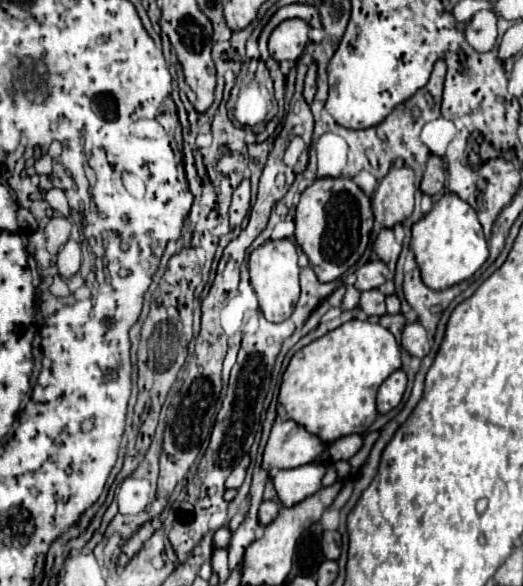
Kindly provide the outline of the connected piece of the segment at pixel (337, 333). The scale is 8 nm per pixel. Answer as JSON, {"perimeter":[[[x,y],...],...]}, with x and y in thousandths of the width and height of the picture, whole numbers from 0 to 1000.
{"perimeter":[[[669,546],[558,608],[539,642],[532,713],[577,724],[623,758],[665,741],[696,741],[723,710],[723,659],[765,625],[765,590],[734,556],[707,546]]]}

